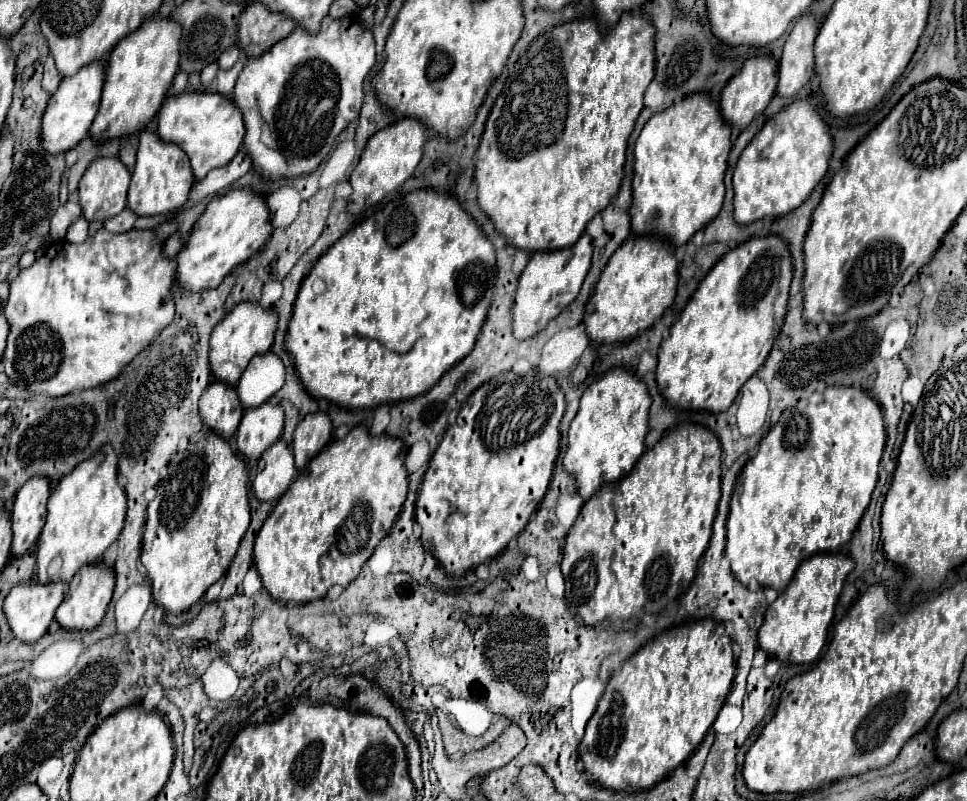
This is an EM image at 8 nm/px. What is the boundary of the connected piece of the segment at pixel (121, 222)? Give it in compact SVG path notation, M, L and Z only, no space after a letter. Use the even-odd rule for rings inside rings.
M126 207L120 215L106 219L104 229L112 231L112 233L126 233L126 231L130 231L134 227L134 221L136 221L136 215Z

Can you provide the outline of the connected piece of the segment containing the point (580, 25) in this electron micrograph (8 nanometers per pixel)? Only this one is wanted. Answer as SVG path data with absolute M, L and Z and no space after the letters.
M624 13L616 27L608 31L600 31L598 21L594 19L576 19L566 25L558 25L550 37L546 35L538 37L538 41L532 45L528 53L524 53L514 69L510 69L510 77L504 83L502 93L498 95L490 117L486 121L486 129L480 141L480 147L476 151L476 189L478 189L478 205L480 209L492 219L498 233L506 237L508 243L512 243L516 249L526 249L528 253L536 251L558 251L564 247L570 247L578 241L578 237L584 233L586 223L600 211L606 209L610 199L618 193L620 181L624 175L624 161L626 161L626 147L628 137L634 129L636 117L644 109L644 91L654 79L654 27L652 23L642 17L640 13Z

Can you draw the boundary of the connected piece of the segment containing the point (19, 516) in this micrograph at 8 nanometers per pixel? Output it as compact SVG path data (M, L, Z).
M32 477L16 493L14 509L12 509L12 533L14 533L14 539L12 539L12 555L14 557L20 557L22 553L26 553L26 549L30 549L30 545L36 545L38 535L40 535L40 531L44 527L48 497L50 497L50 481L44 479L44 477Z

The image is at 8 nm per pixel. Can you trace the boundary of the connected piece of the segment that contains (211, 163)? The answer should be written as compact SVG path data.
M194 91L182 95L168 95L158 113L158 137L182 147L190 159L194 177L202 181L208 171L232 161L244 139L244 121L234 101L220 93Z

